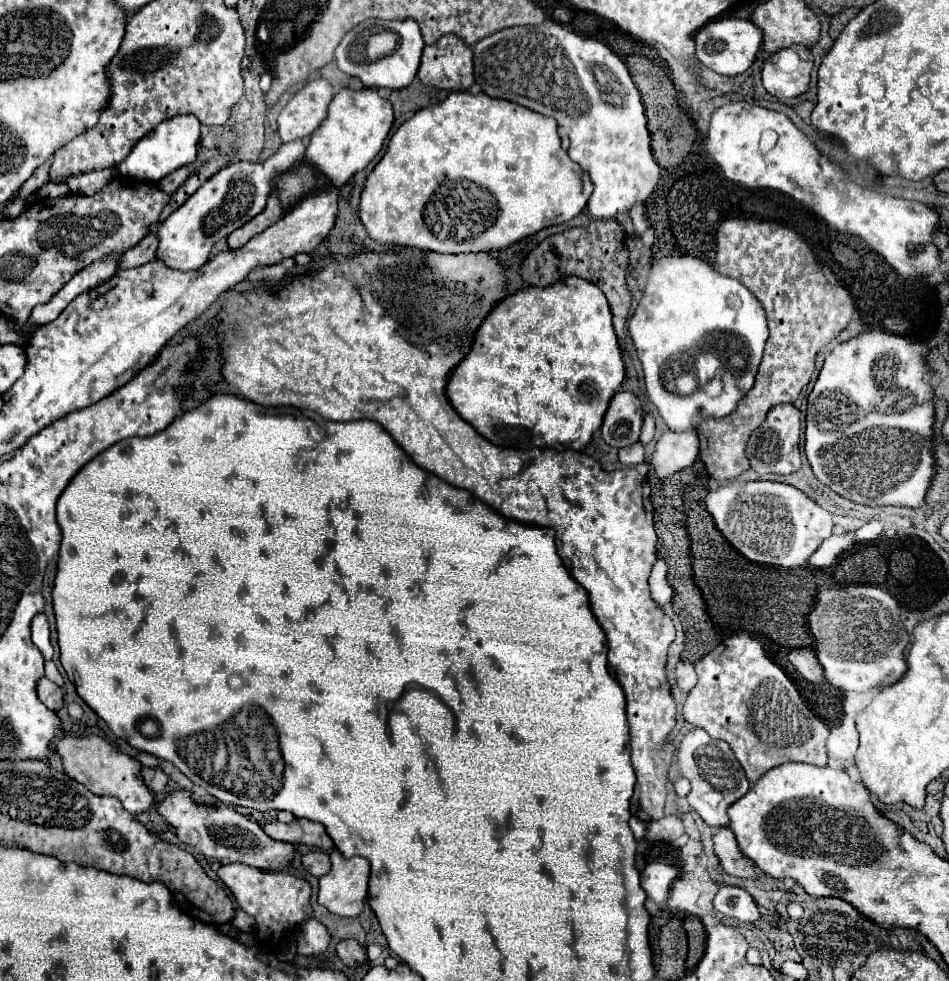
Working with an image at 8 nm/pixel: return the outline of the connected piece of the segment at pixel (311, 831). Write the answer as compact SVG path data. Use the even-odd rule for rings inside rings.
M294 820L290 824L270 822L264 826L264 832L278 842L304 844L304 846L318 848L322 852L328 852L334 846L326 834L326 828L318 822L312 822L312 820Z

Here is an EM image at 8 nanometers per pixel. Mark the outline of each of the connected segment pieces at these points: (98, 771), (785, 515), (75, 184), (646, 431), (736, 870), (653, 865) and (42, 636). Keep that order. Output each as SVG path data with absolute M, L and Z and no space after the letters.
M66 734L60 740L56 740L54 752L60 756L64 772L72 780L84 784L92 794L114 796L132 814L146 812L154 804L152 792L148 792L148 788L142 784L140 776L136 776L136 772L140 772L140 762L122 754L122 752L118 752L104 738L98 738L94 734L90 734L90 736L70 736L70 734Z
M740 482L720 486L706 498L720 532L748 560L780 568L802 568L818 546L832 536L832 514L820 508L804 492L778 482Z
M96 170L96 172L86 172L86 174L76 174L76 176L68 176L56 182L64 182L68 184L68 188L72 192L78 194L92 194L92 192L100 192L98 188L102 188L104 184L108 184L108 180L114 176L114 170Z
M646 414L646 418L644 418L644 428L642 428L642 436L640 436L640 442L646 446L652 438L654 438L654 420L652 420L652 414Z
M716 828L714 830L714 852L720 858L724 872L738 876L738 878L750 878L750 880L758 878L760 870L756 868L756 864L750 858L746 858L740 852L738 842L736 842L730 828Z
M650 862L640 874L640 884L650 900L656 904L664 904L668 900L670 884L674 878L678 878L680 870L676 866L664 864L664 862Z
M36 614L36 618L32 620L32 642L42 652L44 660L52 660L54 648L50 644L50 630L48 630L46 614Z

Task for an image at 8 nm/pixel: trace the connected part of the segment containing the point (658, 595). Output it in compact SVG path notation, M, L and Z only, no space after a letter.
M658 558L652 566L652 574L650 574L650 590L652 590L652 598L660 604L666 606L672 598L672 588L666 580L666 564L662 558Z

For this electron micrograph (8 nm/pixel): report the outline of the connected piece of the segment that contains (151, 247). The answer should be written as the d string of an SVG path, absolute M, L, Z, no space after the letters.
M154 234L144 236L140 240L140 244L136 244L134 248L130 248L122 256L120 268L134 268L134 266L142 266L142 264L150 262L152 258L156 258L156 248L158 248L158 238Z

